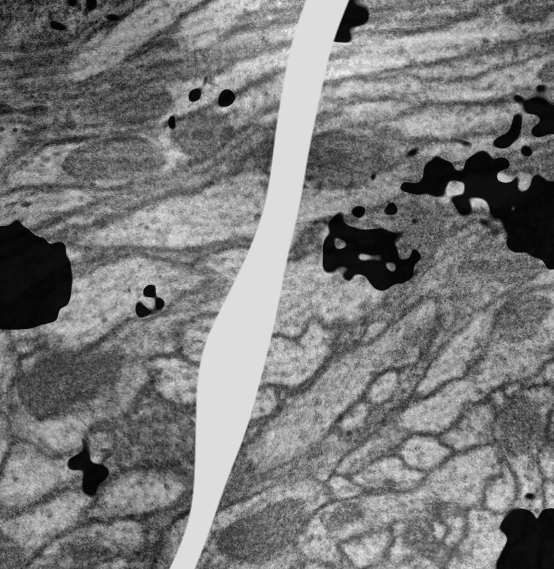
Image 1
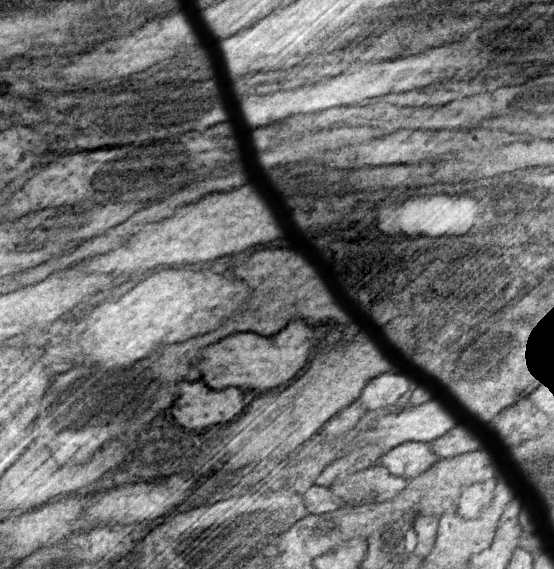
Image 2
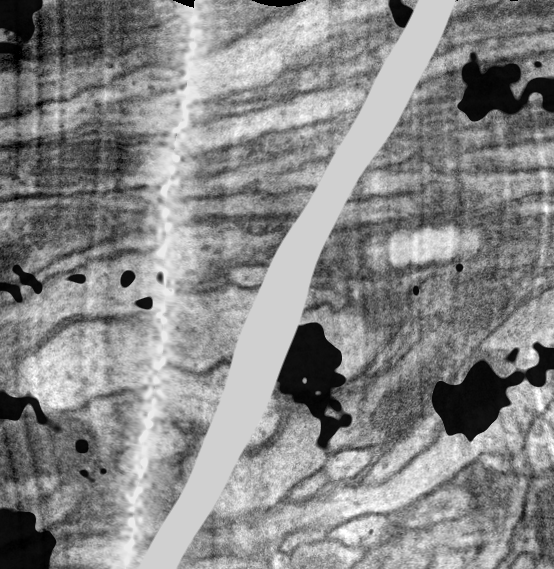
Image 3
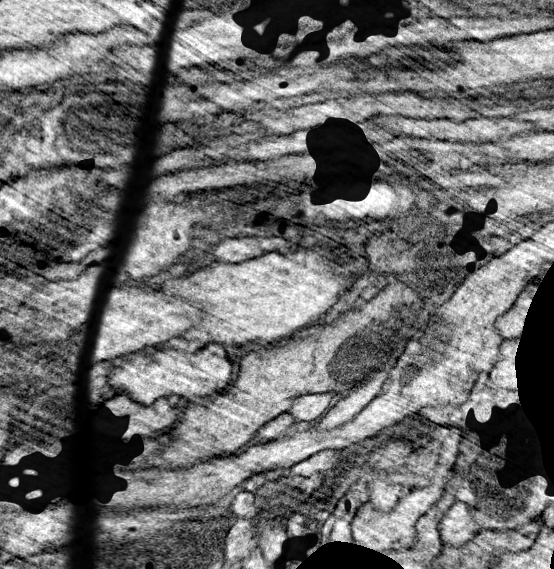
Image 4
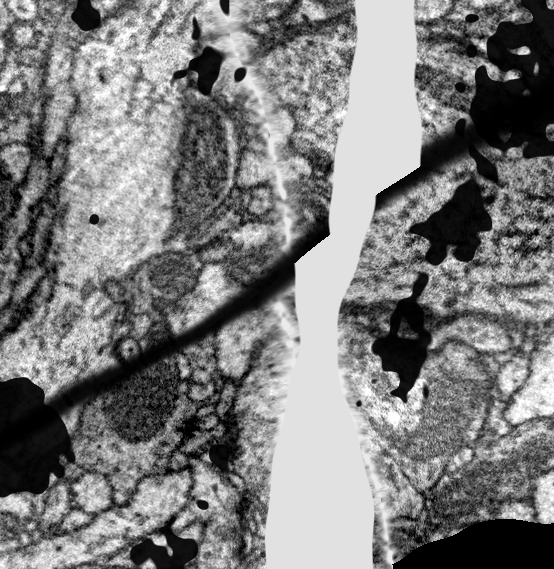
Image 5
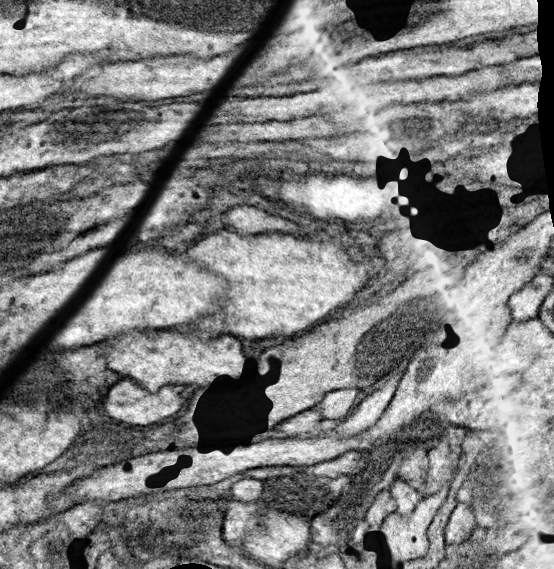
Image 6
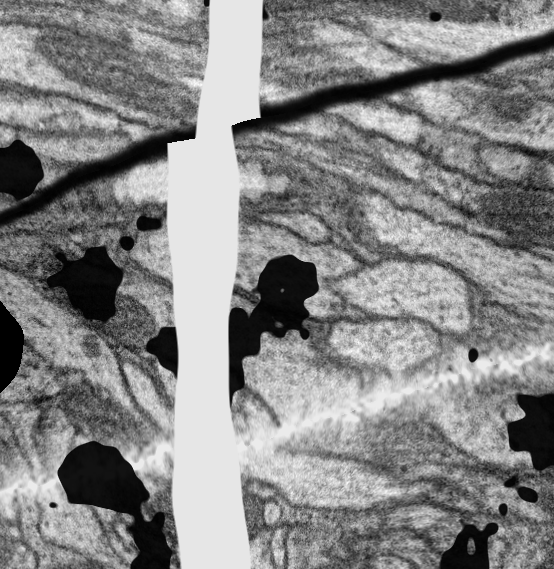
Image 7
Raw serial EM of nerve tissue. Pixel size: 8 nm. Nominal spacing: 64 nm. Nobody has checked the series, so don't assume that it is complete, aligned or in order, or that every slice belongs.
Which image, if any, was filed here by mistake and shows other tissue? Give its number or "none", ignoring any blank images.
5

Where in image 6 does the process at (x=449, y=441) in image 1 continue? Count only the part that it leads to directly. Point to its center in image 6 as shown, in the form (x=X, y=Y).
(x=414, y=469)

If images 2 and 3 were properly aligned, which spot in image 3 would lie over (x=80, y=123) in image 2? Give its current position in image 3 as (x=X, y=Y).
(x=17, y=173)

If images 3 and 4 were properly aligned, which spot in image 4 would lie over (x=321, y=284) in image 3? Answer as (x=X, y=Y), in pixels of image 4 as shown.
(x=271, y=233)

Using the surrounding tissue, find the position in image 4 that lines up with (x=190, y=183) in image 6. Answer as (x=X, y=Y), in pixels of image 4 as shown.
(x=169, y=222)

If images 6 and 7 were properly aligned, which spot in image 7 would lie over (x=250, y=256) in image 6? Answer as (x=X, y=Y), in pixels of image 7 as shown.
(x=310, y=257)

